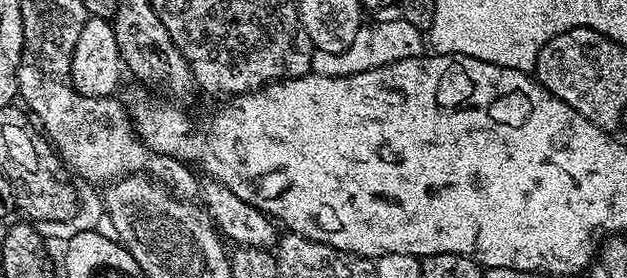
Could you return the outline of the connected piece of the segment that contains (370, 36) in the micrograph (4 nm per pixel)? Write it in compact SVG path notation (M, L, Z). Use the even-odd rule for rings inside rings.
M402 17L393 19L392 22L371 20L358 28L356 37L345 51L333 52L315 48L311 54L311 72L325 77L363 73L377 66L389 65L395 61L403 61L405 58L419 57L424 55L426 48L427 42L422 29L410 25Z

